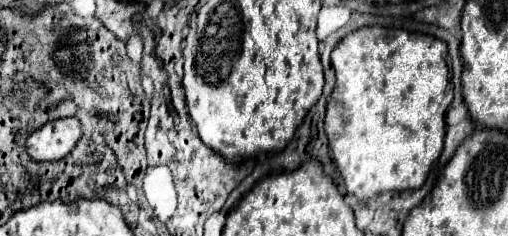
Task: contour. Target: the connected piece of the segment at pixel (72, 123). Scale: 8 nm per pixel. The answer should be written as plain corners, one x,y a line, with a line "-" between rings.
57,118
35,130
27,142
25,150
31,160
55,162
65,158
81,138
81,122
77,118

